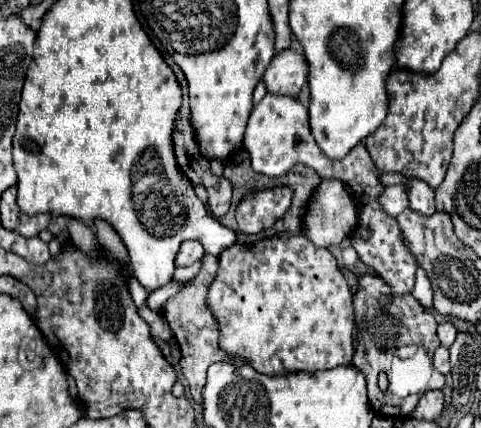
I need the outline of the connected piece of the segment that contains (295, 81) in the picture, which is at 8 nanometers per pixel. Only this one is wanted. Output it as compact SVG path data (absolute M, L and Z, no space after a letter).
M290 48L278 52L264 74L268 92L286 96L298 96L298 92L306 84L306 78L308 78L306 58L302 54L292 52Z

